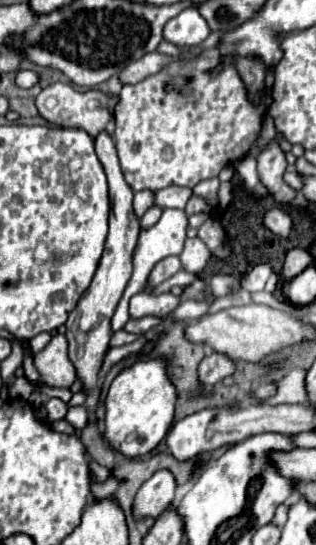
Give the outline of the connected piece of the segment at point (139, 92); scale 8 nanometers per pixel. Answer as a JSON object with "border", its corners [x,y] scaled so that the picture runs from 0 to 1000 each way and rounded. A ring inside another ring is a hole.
{"border":[[[677,86],[601,108],[538,112],[500,134],[462,141],[456,149],[430,156],[392,156],[373,174],[373,189],[361,196],[361,262],[399,336],[424,350],[506,350],[538,339],[620,343],[633,332],[690,325],[709,306],[772,292],[791,281],[829,240],[835,211],[842,160],[816,171],[816,189],[804,189],[747,130],[734,101],[703,101]]]}

